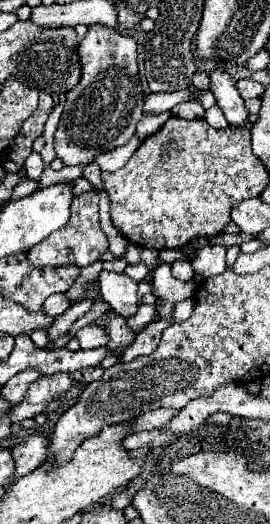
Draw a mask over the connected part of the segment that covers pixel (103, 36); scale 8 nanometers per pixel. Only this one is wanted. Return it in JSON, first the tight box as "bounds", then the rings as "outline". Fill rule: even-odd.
{"bounds":[55,25,143,165],"outline":[[[91,25],[79,43],[81,79],[67,91],[67,101],[55,131],[55,151],[65,165],[87,165],[97,153],[125,145],[143,115],[143,87],[137,69],[137,41],[103,25]]]}

